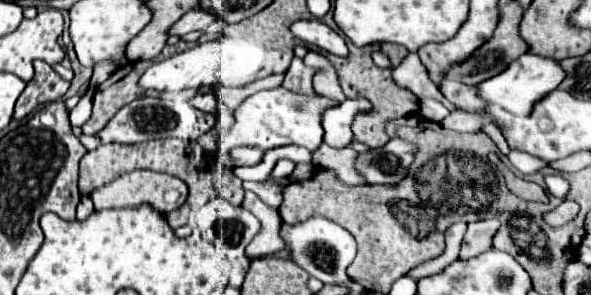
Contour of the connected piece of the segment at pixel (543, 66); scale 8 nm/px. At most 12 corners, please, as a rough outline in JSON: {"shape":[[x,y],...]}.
{"shape":[[523,54],[477,84],[487,106],[529,116],[565,78],[557,60]]}

